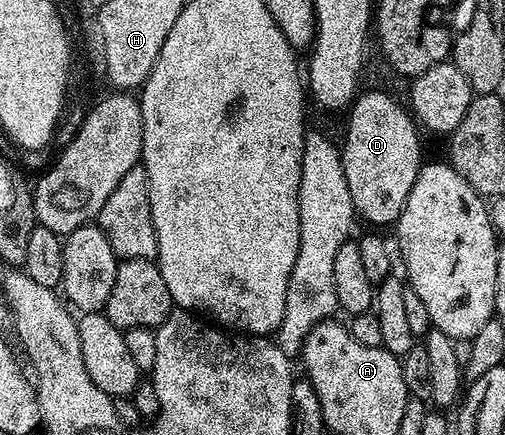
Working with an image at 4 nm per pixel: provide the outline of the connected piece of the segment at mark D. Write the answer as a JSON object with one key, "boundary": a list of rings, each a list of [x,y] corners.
{"boundary":[[[369,89],[365,94],[362,92],[356,96],[350,106],[349,115],[349,125],[347,127],[347,133],[345,135],[345,143],[342,142],[341,145],[341,158],[343,159],[344,175],[347,178],[348,191],[351,193],[351,201],[353,205],[354,212],[361,218],[361,216],[369,223],[373,224],[370,226],[381,227],[377,225],[387,225],[394,224],[397,220],[398,215],[402,213],[403,207],[406,205],[407,195],[410,194],[411,187],[414,186],[415,179],[418,177],[418,171],[421,166],[421,145],[419,143],[419,137],[417,135],[416,122],[414,118],[410,115],[410,112],[404,107],[404,109],[387,93],[379,91],[383,89]]]}

